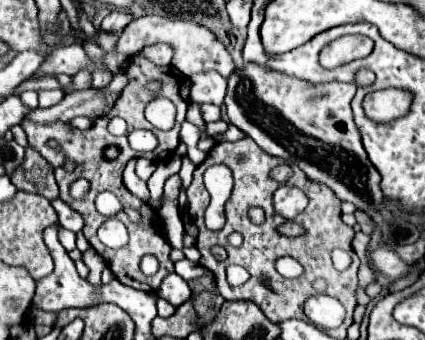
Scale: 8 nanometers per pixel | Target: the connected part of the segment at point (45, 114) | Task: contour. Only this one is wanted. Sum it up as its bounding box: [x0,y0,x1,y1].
[25,88,117,124]

